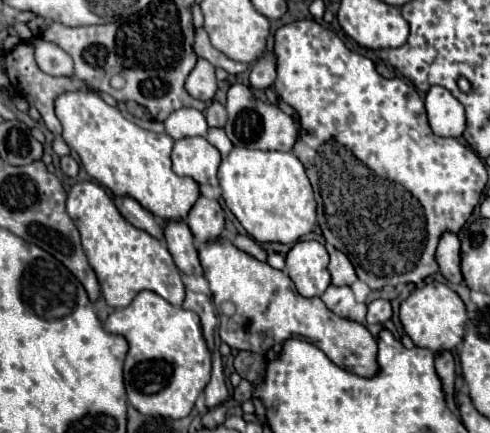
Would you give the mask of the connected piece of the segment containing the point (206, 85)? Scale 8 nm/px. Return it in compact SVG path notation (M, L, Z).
M199 59L191 75L187 77L185 89L191 97L201 99L205 103L213 101L217 93L217 79L215 79L215 67L207 59Z

